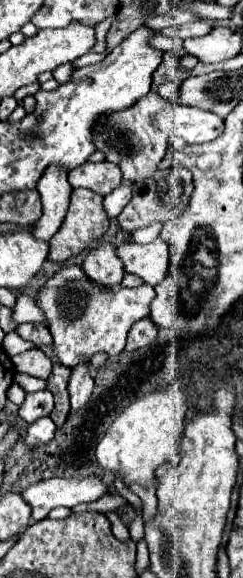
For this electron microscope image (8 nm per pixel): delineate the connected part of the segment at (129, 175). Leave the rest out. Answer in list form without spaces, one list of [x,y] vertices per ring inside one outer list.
[[[150,92],[136,104],[136,108],[128,108],[128,112],[118,112],[116,116],[104,116],[100,122],[100,128],[96,128],[96,148],[106,154],[108,162],[114,162],[122,168],[124,180],[146,180],[152,178],[152,172],[156,172],[158,164],[166,156],[168,148],[168,136],[154,128],[152,116],[160,110],[166,110],[170,102],[160,98],[156,92]]]

